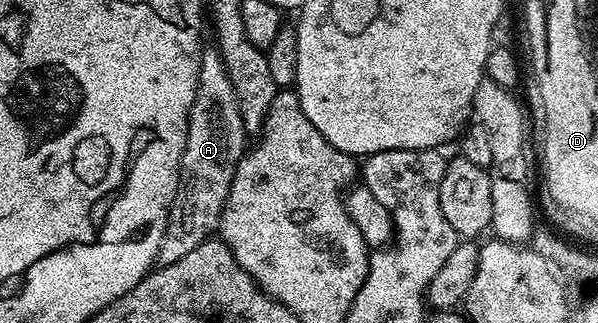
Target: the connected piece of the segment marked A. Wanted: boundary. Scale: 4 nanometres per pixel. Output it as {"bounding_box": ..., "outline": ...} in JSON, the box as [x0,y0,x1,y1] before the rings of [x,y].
{"bounding_box":[156,47,246,266],"outline":[[[216,47],[205,48],[200,55],[198,87],[188,116],[186,147],[182,151],[180,182],[174,203],[168,212],[166,231],[158,247],[156,265],[169,266],[194,251],[219,230],[220,216],[230,195],[234,171],[246,152],[246,134],[234,85]]]}

